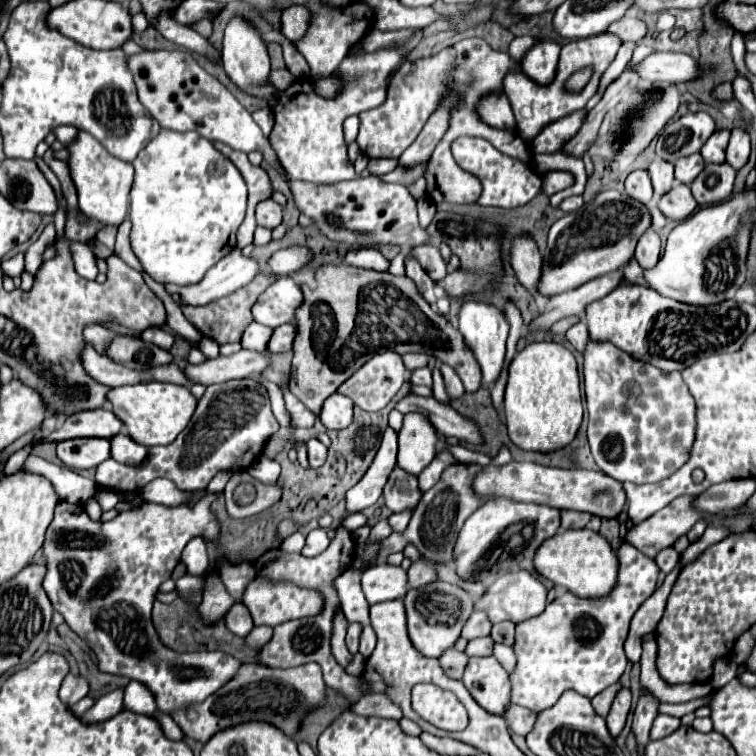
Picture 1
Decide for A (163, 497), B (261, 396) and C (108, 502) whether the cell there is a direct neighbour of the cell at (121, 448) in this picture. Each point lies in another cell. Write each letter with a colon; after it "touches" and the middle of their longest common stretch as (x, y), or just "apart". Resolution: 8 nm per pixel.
A: apart
B: touches (130, 465)
C: apart

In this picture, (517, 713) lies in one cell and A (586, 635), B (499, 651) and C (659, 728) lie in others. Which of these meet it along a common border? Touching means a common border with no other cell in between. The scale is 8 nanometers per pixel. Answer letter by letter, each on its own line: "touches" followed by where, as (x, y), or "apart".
A: touches (524, 706)
B: apart
C: apart

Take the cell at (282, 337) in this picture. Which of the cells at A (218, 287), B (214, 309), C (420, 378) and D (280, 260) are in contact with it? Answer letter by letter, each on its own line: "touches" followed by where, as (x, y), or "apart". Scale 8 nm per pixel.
A: apart
B: apart
C: apart
D: apart

